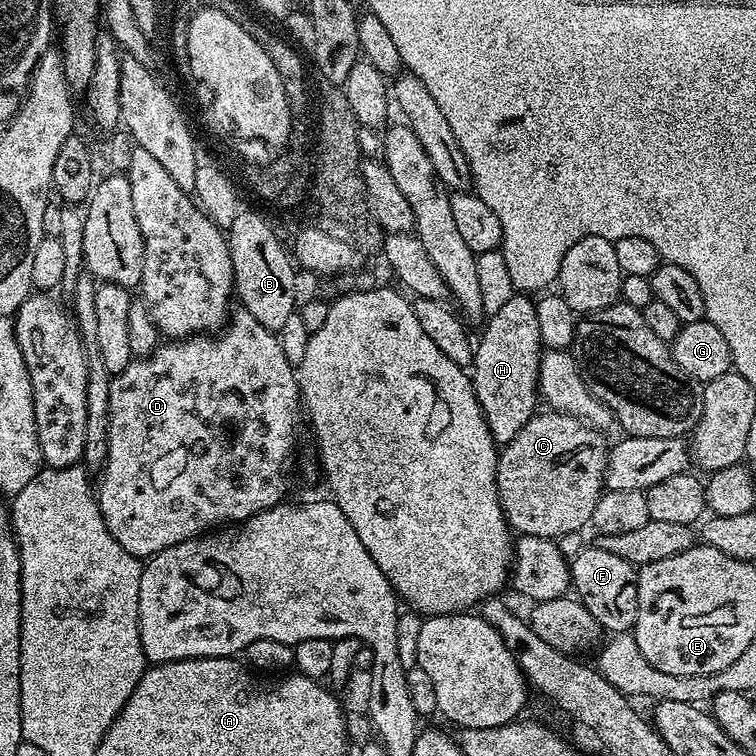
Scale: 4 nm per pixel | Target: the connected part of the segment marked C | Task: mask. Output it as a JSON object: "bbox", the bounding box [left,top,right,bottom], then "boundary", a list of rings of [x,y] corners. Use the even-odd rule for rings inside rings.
{"bbox":[496,411,610,540],"boundary":[[[537,411],[509,444],[499,449],[496,489],[504,518],[513,533],[556,540],[564,535],[579,533],[591,525],[594,506],[598,506],[598,498],[605,491],[604,471],[610,444],[604,441],[605,433],[601,429],[564,412],[545,411]]]}

